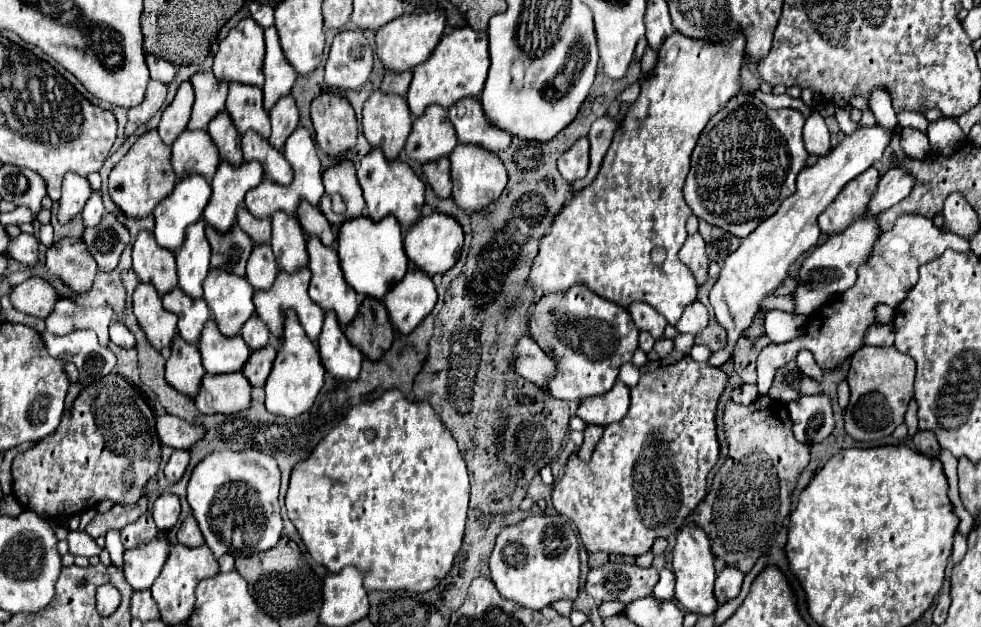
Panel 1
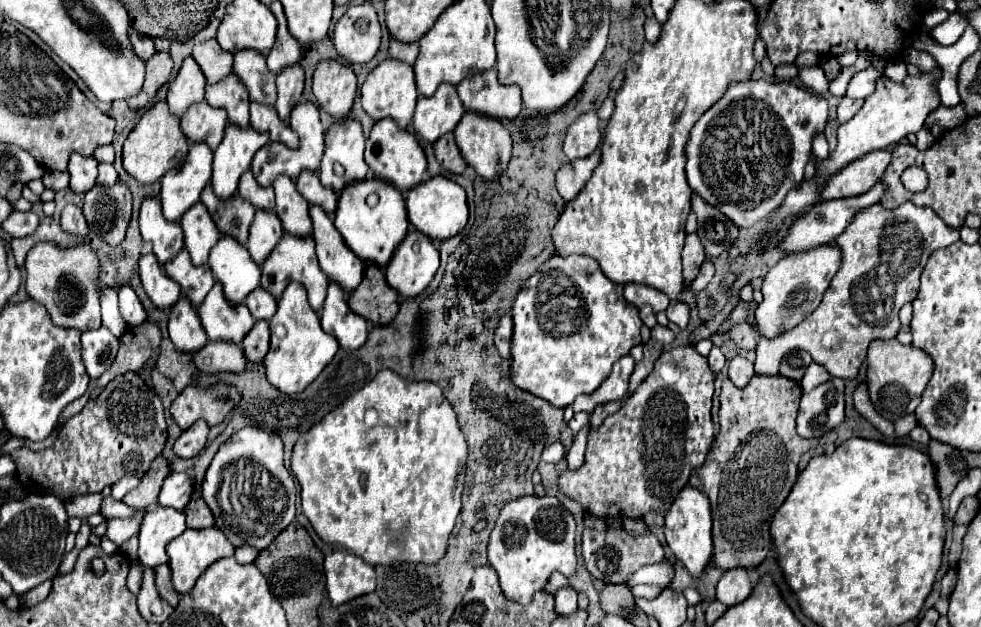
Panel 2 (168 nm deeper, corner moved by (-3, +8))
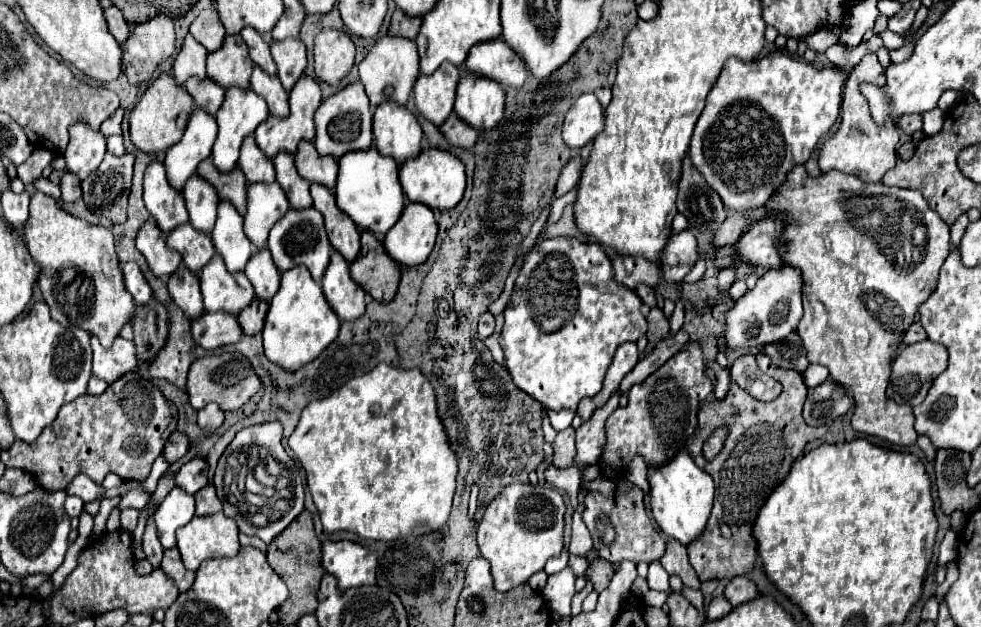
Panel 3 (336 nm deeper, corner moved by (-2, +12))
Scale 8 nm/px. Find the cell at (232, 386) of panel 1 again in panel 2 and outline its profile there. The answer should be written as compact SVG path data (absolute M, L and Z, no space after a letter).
M211 344L203 348L203 352L197 352L193 356L193 362L199 372L211 376L221 372L231 374L243 374L247 368L247 360L243 356L241 348L235 348L233 344Z

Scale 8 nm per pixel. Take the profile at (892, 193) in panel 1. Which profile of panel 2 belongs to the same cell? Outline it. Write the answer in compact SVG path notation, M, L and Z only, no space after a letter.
M877 182L869 192L861 194L861 196L851 196L851 198L839 198L839 200L823 200L823 202L819 202L819 208L815 208L815 212L807 212L807 216L799 216L799 220L795 220L795 224L791 226L791 232L789 232L787 238L783 240L781 248L787 250L787 252L801 252L801 250L809 250L809 248L819 246L819 244L833 242L833 240L851 224L851 220L853 220L861 210L867 210L867 208L879 204L885 194L887 194L887 186L885 186L883 182Z

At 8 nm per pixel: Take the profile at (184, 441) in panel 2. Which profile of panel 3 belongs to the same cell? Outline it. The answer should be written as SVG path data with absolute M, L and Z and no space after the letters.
M210 402L206 404L202 410L198 410L198 426L206 432L212 432L216 430L220 424L224 422L224 410L216 404L216 402Z

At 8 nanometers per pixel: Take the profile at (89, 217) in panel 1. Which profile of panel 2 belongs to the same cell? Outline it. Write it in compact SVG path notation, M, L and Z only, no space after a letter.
M99 164L99 178L97 178L97 184L101 186L115 186L117 184L117 172L113 168L113 164Z

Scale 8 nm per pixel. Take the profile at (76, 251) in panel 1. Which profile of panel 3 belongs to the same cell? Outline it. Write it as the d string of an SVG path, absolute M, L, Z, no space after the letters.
M68 170L60 178L60 190L62 190L62 202L64 204L70 204L70 202L76 202L78 198L82 198L80 180L72 172L68 172Z

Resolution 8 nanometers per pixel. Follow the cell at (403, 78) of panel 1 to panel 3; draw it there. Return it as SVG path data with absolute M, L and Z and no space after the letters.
M396 8L394 14L392 14L392 22L390 22L388 34L392 34L392 36L404 36L404 38L414 40L418 30L420 30L420 24L422 24L420 16L408 16L406 12Z

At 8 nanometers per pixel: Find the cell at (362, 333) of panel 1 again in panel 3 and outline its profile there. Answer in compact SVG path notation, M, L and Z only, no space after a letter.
M362 232L362 248L356 260L350 264L352 278L378 302L390 302L398 290L402 270L392 260L384 244L372 234Z

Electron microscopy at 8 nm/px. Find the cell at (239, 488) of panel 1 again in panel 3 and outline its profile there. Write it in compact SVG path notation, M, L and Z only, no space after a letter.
M278 420L256 424L240 430L236 438L230 442L226 452L222 454L216 474L214 474L214 486L218 488L218 496L224 504L226 516L234 518L242 534L258 536L264 542L272 542L302 510L304 510L304 484L302 476L298 472L296 462L286 454L282 446L282 424Z

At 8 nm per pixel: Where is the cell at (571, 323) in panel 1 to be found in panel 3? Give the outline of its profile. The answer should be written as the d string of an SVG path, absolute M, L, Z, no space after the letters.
M574 236L546 238L544 248L534 248L524 256L514 294L510 296L510 306L504 312L506 322L500 332L500 344L514 384L534 396L546 410L576 412L582 398L592 398L602 390L616 348L646 334L648 324L640 314L640 304L642 300L634 290L614 280L612 262L598 242L584 242Z

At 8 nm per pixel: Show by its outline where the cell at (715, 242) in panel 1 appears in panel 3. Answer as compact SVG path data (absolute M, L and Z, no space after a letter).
M688 154L682 162L676 208L688 218L690 230L714 232L726 220L726 208L720 196L706 184Z

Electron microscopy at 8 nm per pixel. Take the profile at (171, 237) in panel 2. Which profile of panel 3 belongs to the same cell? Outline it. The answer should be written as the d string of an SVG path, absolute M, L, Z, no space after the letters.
M160 160L150 162L150 166L146 168L144 202L146 202L148 212L158 222L164 234L188 222L188 210L184 206L184 196L168 182L164 162Z

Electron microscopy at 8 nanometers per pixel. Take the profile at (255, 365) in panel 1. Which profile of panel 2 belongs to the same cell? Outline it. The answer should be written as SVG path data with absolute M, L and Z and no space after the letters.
M257 322L255 328L251 328L251 332L247 334L247 340L243 340L241 348L245 352L247 362L259 364L263 362L263 358L269 352L269 322Z

